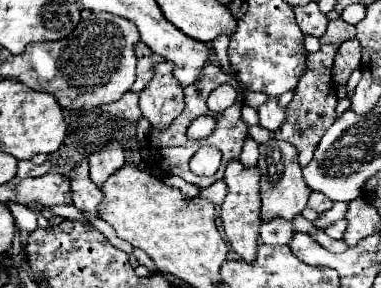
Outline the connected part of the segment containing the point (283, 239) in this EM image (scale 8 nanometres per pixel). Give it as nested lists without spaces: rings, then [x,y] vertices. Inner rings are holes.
[[[275,218],[267,224],[261,224],[261,242],[263,244],[289,244],[293,240],[291,222],[285,222],[283,218]]]

